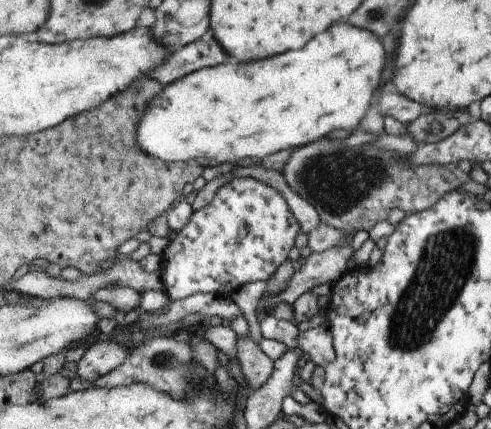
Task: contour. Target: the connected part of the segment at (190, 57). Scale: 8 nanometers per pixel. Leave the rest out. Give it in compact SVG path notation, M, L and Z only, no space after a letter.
M215 38L211 40L213 42L197 40L185 48L177 48L175 52L171 52L171 58L151 74L151 78L159 80L163 86L171 86L175 80L181 80L197 70L227 62L229 56L221 48L221 44Z

